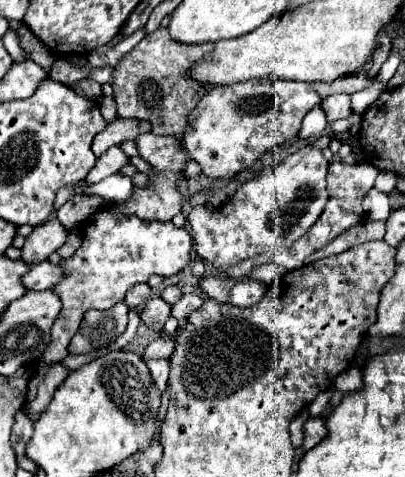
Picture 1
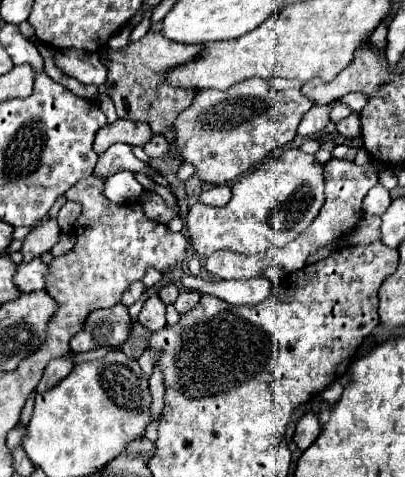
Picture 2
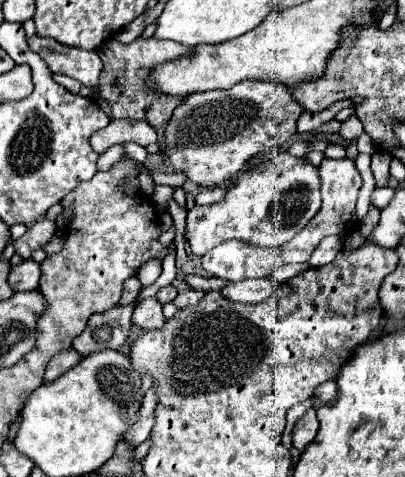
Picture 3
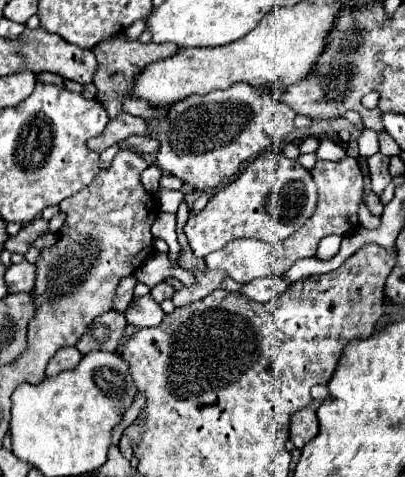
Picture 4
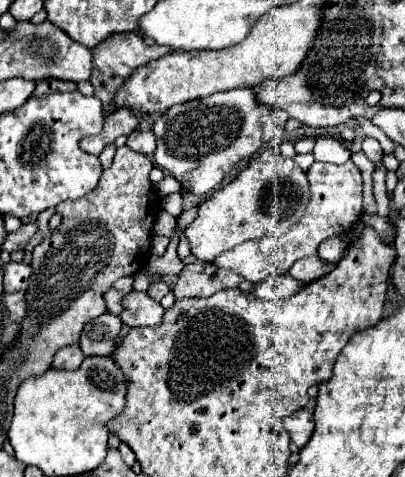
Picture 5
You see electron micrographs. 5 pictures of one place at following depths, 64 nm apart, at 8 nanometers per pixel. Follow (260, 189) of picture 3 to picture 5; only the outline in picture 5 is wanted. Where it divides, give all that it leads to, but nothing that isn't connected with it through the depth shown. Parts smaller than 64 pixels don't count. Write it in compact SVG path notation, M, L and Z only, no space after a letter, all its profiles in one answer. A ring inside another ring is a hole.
M266 150L250 160L232 182L218 188L200 204L194 222L184 230L190 252L202 262L214 262L216 256L246 240L262 238L264 234L282 236L294 220L300 220L308 198L310 192L304 170L292 158L284 158L280 150Z

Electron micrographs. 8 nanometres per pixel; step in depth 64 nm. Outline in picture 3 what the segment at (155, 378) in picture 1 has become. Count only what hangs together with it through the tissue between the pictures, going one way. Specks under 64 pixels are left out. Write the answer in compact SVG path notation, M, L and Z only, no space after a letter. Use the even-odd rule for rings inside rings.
M148 390L146 396L144 396L144 404L140 408L138 420L134 422L134 426L124 436L124 440L128 444L140 446L148 438L148 434L152 430L152 424L154 424L154 408L156 408L156 396L154 396L154 390Z

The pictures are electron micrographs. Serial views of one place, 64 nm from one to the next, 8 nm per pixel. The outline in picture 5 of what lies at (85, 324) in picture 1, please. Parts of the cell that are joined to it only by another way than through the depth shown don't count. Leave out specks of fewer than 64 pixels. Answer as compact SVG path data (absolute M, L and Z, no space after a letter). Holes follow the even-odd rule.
M102 314L90 320L80 336L80 350L84 356L108 356L116 348L122 322L114 314Z

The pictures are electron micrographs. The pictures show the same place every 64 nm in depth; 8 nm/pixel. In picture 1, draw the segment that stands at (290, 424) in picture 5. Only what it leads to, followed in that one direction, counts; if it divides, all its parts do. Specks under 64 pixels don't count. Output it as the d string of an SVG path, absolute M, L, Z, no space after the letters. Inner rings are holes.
M308 418L304 424L304 450L314 448L326 436L322 418Z

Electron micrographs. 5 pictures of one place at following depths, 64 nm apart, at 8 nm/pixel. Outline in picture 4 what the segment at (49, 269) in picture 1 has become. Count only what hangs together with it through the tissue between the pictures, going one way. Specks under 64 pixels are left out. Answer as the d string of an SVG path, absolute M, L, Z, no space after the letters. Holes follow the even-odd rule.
M20 262L20 264L12 264L6 270L6 286L8 292L30 292L32 284L34 284L34 276L36 276L36 266L30 262Z

